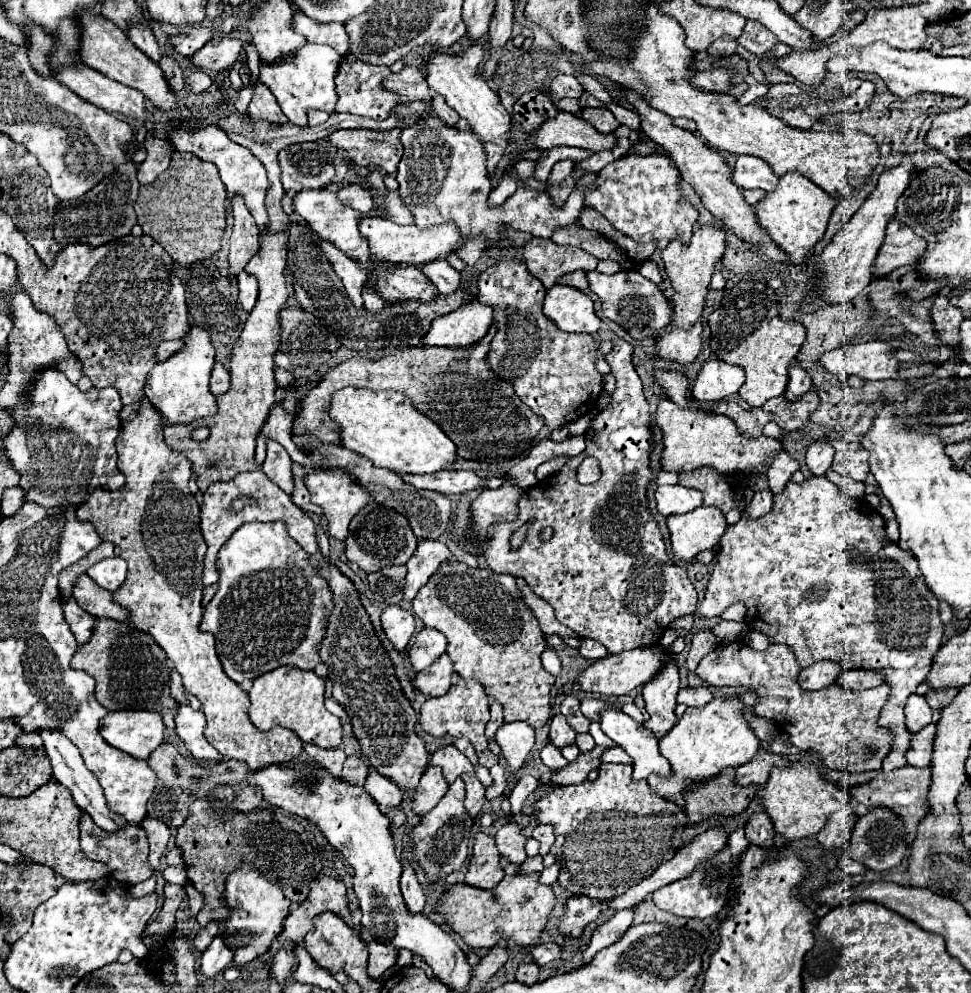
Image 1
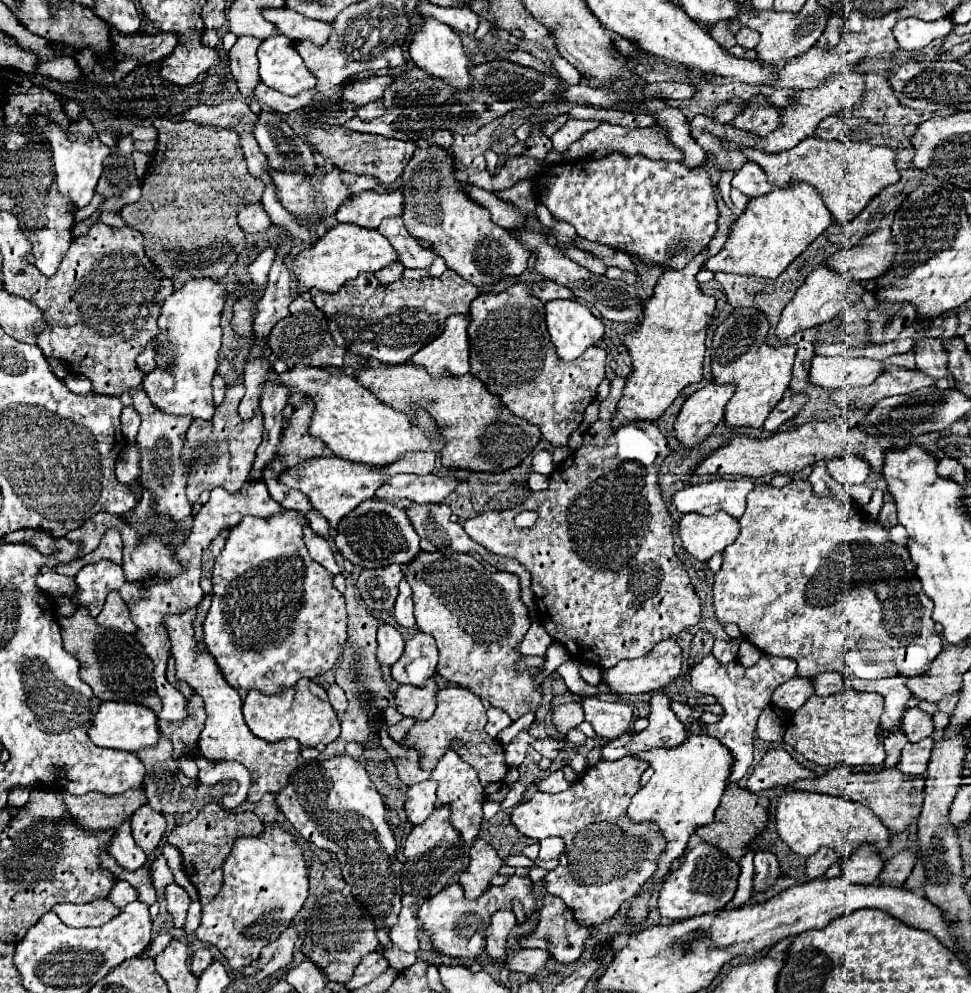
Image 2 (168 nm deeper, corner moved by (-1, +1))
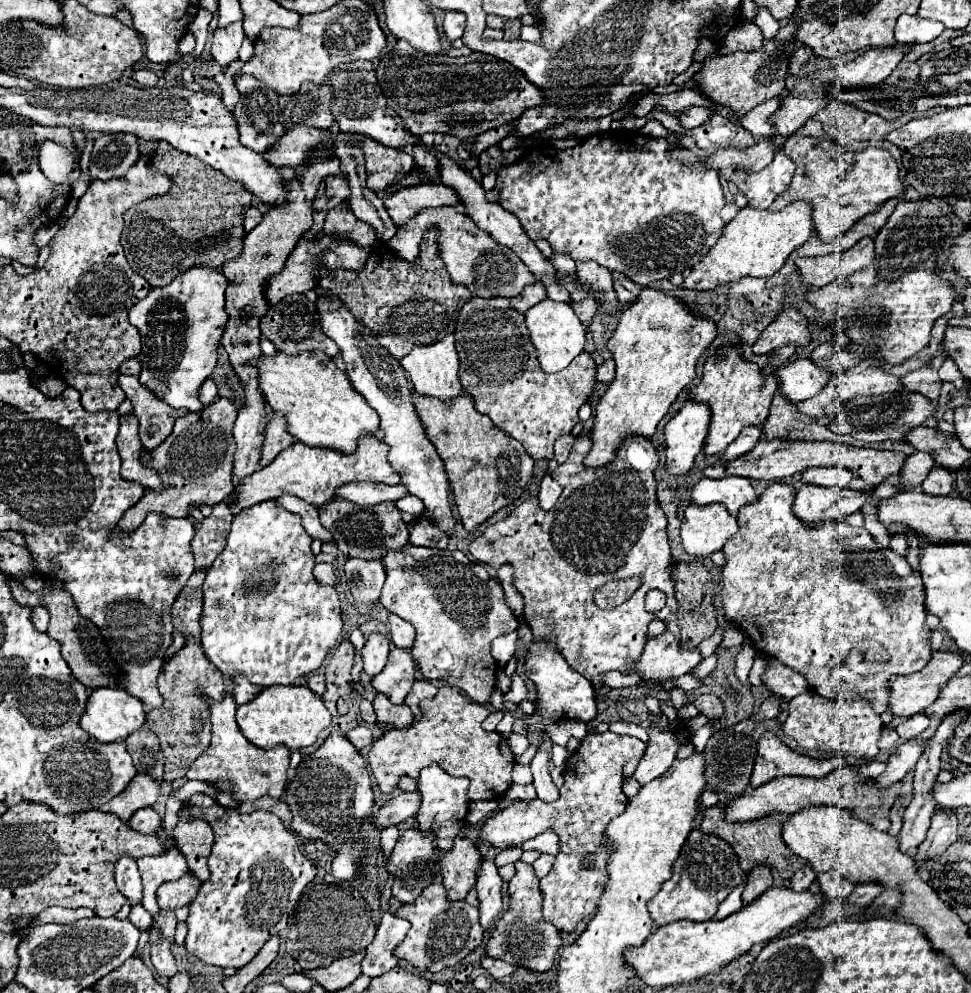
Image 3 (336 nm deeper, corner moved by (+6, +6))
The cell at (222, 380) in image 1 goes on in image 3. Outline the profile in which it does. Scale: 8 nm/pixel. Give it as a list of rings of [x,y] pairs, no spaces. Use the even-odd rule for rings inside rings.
[[[208,378],[208,380],[204,382],[204,386],[200,388],[200,402],[202,402],[204,406],[208,406],[214,398],[216,398],[216,384],[214,384],[212,378]]]

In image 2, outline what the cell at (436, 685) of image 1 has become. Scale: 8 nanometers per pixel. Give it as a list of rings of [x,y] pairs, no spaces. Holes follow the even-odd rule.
[[[431,677],[425,687],[411,687],[411,685],[399,685],[395,691],[395,705],[397,711],[403,717],[413,717],[415,721],[427,721],[435,711],[435,695],[437,695],[437,683]]]

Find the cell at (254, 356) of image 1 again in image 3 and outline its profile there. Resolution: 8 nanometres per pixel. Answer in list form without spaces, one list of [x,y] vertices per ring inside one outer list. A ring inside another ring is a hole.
[[[216,398],[210,406],[206,406],[200,414],[186,414],[176,420],[172,434],[152,452],[142,450],[142,464],[156,470],[160,480],[164,482],[162,490],[144,490],[144,496],[134,504],[120,522],[116,524],[116,534],[132,534],[150,512],[158,512],[164,516],[184,518],[188,516],[190,504],[218,504],[232,492],[232,464],[236,442],[232,436],[232,424],[236,420],[236,406],[228,398]]]

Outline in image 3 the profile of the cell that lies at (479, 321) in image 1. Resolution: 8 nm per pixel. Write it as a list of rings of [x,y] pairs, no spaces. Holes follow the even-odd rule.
[[[448,334],[446,338],[442,338],[440,342],[428,344],[428,346],[416,346],[408,356],[404,356],[400,360],[402,368],[408,374],[408,380],[412,382],[414,390],[420,394],[428,394],[428,396],[438,396],[438,398],[454,398],[456,394],[462,392],[462,384],[458,378],[458,368],[460,368],[460,360],[458,360],[458,352],[454,348],[454,334]]]

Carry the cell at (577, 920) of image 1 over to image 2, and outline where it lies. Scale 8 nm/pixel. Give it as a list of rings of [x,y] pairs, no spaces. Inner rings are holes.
[[[545,893],[543,895],[543,907],[537,911],[537,927],[529,935],[519,937],[519,947],[523,947],[523,949],[545,949],[545,951],[549,951],[549,955],[555,961],[573,963],[581,957],[583,943],[589,937],[589,933],[591,933],[589,927],[579,927],[579,923],[575,923],[571,911],[563,905],[561,899]]]

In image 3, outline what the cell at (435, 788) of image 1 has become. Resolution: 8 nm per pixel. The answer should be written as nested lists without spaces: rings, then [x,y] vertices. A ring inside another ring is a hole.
[[[420,790],[400,792],[396,798],[388,800],[380,808],[380,814],[376,816],[376,824],[380,828],[386,828],[390,824],[400,824],[408,818],[414,818],[418,810],[420,810]]]

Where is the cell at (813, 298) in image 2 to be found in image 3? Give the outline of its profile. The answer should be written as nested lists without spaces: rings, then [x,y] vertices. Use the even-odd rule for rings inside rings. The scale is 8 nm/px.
[[[788,306],[760,334],[760,338],[756,340],[752,350],[754,350],[754,354],[766,354],[766,352],[772,352],[772,350],[786,346],[786,344],[804,346],[810,340],[806,330],[808,330],[806,316],[802,312],[798,312],[796,308]]]

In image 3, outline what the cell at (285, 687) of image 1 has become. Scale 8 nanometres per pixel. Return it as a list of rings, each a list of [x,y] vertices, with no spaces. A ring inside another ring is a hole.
[[[272,686],[258,692],[250,702],[238,706],[236,722],[242,734],[260,748],[286,744],[290,750],[302,750],[316,742],[318,734],[330,726],[332,718],[322,698],[308,686]]]

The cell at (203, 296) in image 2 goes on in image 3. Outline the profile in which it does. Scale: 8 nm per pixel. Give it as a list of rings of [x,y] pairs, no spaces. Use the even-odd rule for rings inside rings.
[[[192,268],[176,276],[164,288],[152,288],[150,294],[130,308],[130,322],[140,330],[142,362],[140,382],[160,400],[174,408],[200,412],[204,404],[198,398],[200,386],[216,366],[216,348],[224,332],[228,314],[224,310],[224,290],[228,286],[222,270]]]

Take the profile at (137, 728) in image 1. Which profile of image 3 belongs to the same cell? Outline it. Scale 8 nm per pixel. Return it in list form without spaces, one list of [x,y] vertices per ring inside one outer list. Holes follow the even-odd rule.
[[[96,688],[90,698],[88,698],[88,706],[86,712],[80,718],[80,726],[94,736],[98,742],[124,742],[126,736],[130,736],[132,732],[140,730],[146,722],[146,708],[144,704],[130,696],[126,690],[122,688]]]

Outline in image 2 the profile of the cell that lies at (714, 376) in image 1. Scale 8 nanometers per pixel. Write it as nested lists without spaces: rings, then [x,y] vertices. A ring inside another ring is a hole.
[[[709,381],[683,403],[681,413],[673,425],[675,437],[683,443],[683,447],[693,449],[711,435],[711,431],[723,419],[723,409],[731,397],[733,385],[729,387]]]

